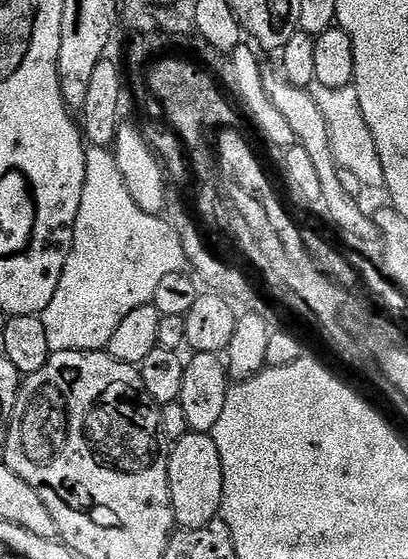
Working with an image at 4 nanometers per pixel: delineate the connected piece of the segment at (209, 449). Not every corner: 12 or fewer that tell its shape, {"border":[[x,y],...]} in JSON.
{"border":[[211,434],[168,451],[176,527],[210,525],[223,497],[222,457]]}

